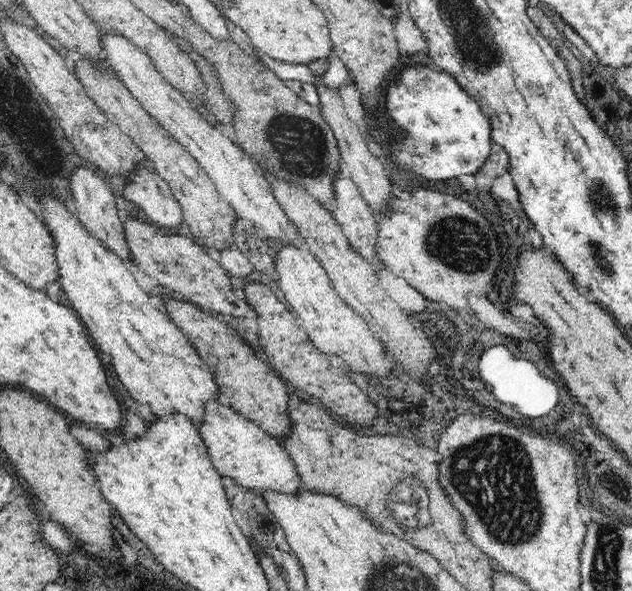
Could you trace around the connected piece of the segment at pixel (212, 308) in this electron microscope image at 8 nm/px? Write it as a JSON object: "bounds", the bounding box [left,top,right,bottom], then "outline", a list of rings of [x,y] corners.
{"bounds":[125,218,259,319],"outline":[[[138,218],[125,221],[125,230],[139,269],[151,277],[156,277],[161,285],[175,291],[183,301],[224,319],[231,316],[241,319],[259,317],[259,312],[247,303],[239,290],[235,290],[233,279],[219,264],[216,255],[200,246],[193,238],[188,238],[187,235],[159,233],[159,229],[143,223]]]}

